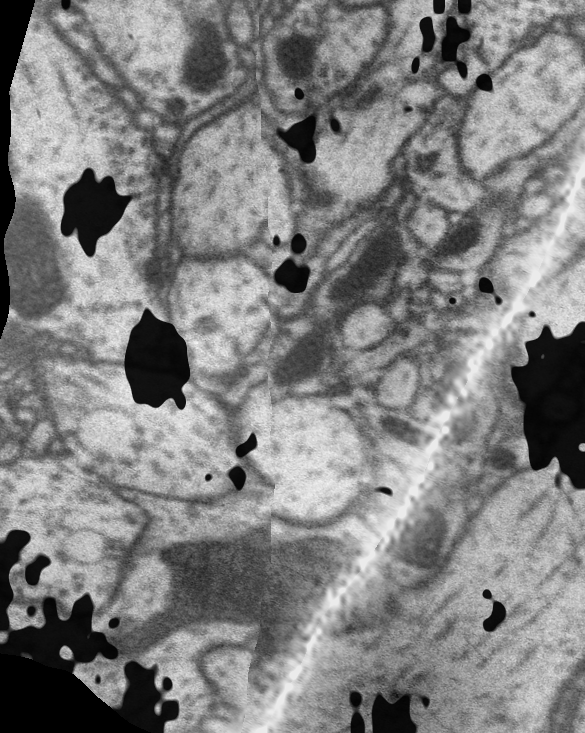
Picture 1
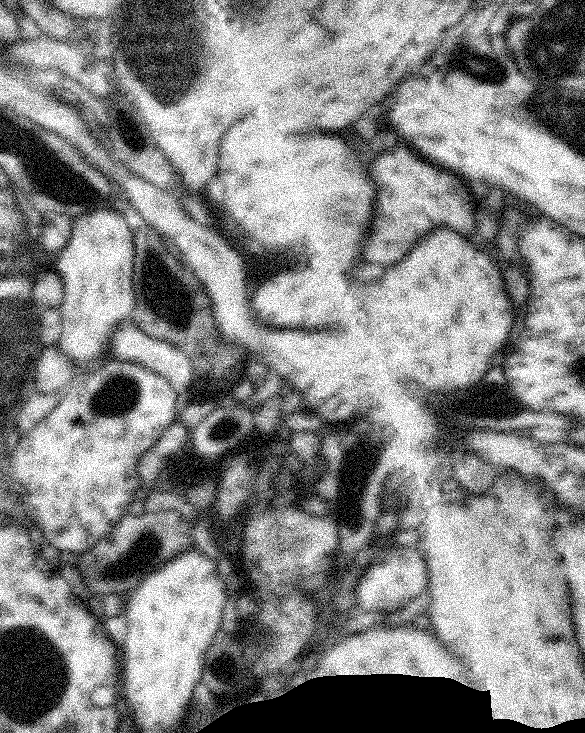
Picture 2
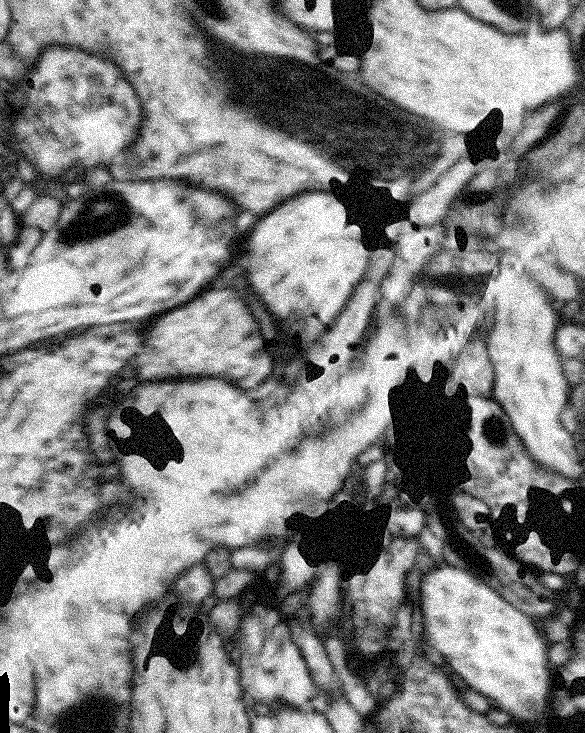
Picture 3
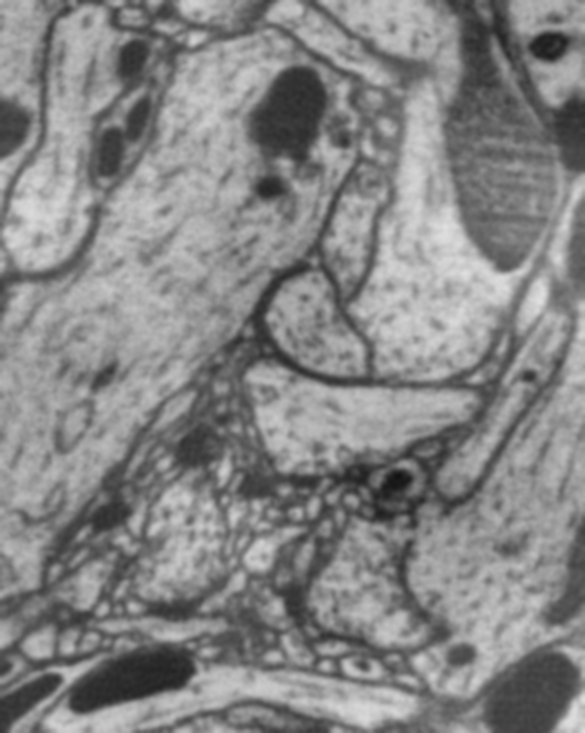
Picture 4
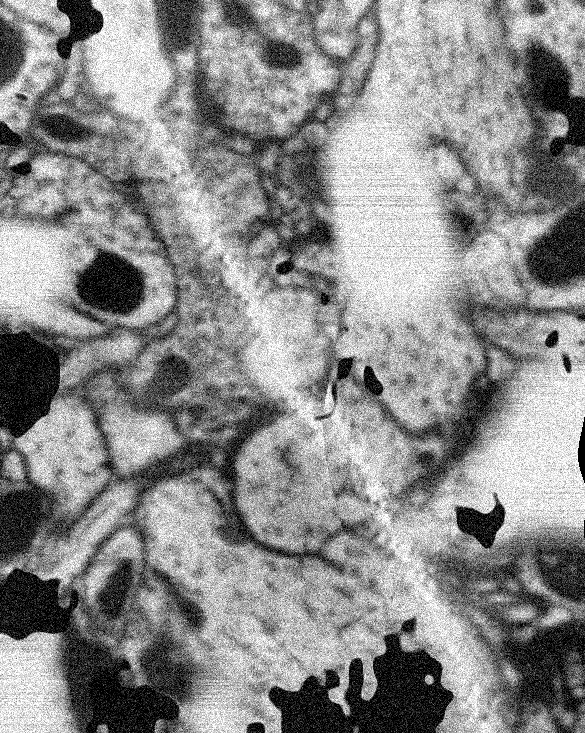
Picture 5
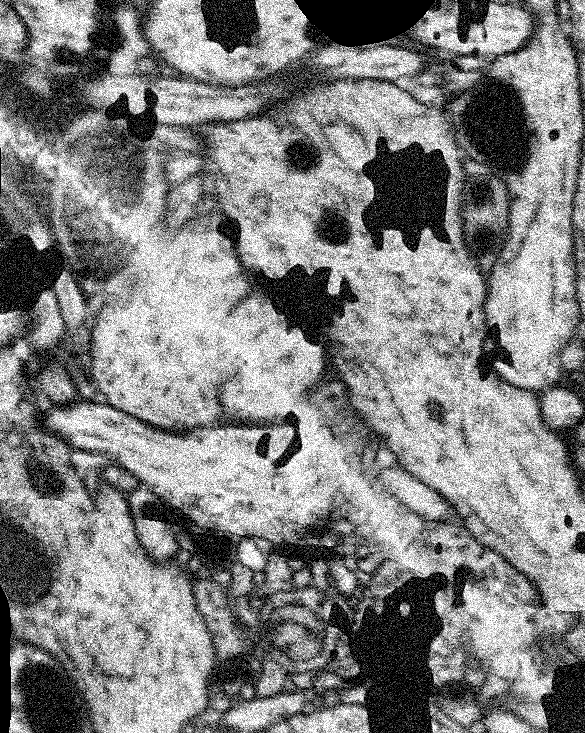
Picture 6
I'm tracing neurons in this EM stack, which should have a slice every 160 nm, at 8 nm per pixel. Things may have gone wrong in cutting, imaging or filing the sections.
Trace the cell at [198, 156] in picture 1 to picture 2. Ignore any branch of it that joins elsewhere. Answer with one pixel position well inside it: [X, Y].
[438, 323]

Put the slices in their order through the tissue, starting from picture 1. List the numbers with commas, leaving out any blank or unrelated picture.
1, 3, 2, 5, 6, 4

